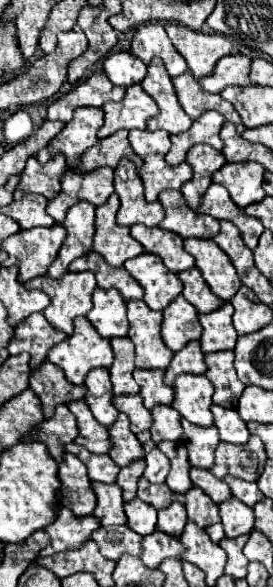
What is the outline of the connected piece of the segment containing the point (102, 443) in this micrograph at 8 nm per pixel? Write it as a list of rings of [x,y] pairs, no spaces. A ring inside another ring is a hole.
[[[76,400],[68,404],[70,412],[76,416],[78,422],[78,440],[76,444],[82,444],[88,452],[94,454],[104,454],[110,448],[110,440],[108,440],[108,428],[104,428],[102,424],[98,424],[92,416],[92,412],[88,410],[84,400]]]

